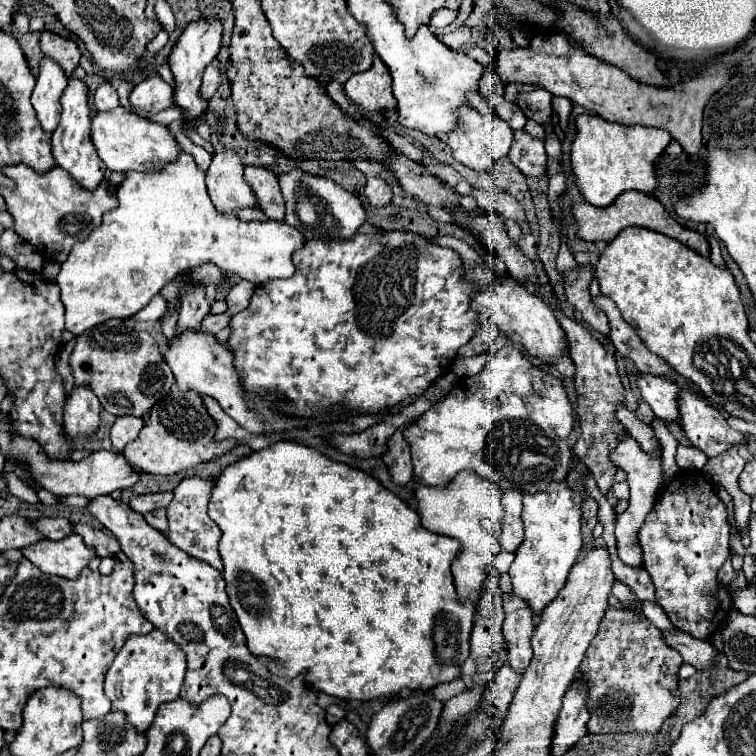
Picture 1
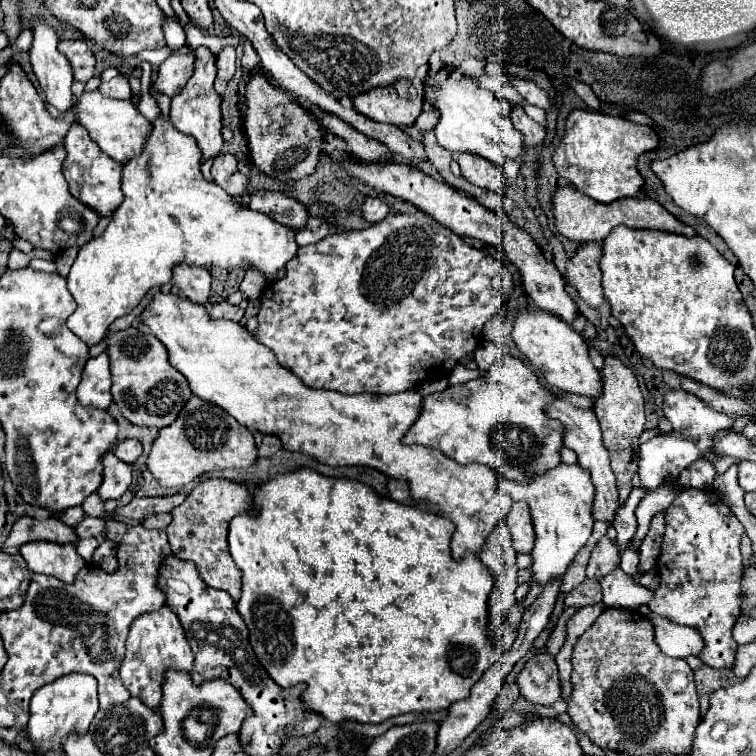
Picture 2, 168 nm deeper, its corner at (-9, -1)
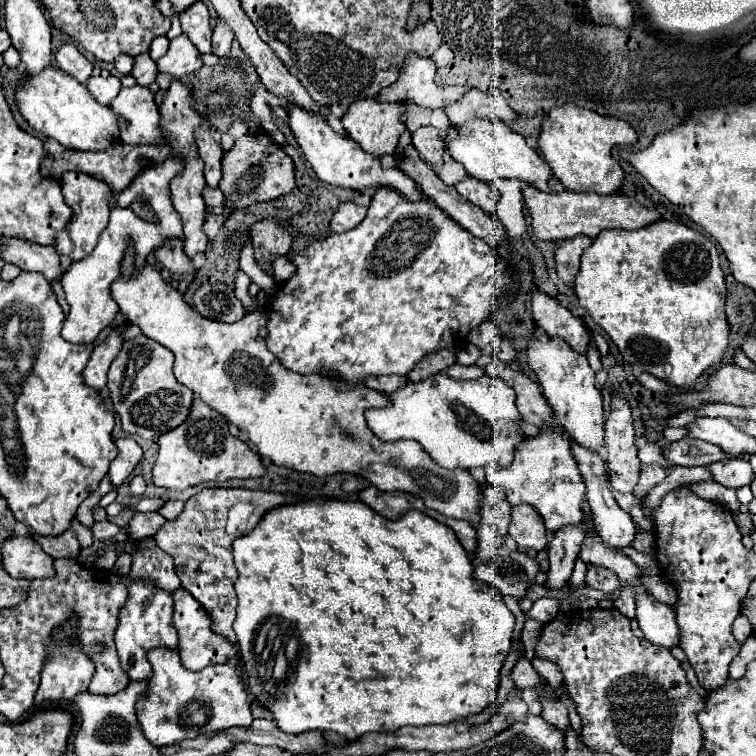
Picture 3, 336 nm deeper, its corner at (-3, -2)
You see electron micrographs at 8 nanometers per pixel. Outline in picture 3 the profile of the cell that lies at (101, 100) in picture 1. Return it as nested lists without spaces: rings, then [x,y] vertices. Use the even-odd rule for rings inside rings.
[[[108,76],[108,78],[88,78],[86,82],[88,92],[100,102],[100,104],[110,104],[110,100],[114,100],[114,96],[118,94],[120,80],[116,76]]]

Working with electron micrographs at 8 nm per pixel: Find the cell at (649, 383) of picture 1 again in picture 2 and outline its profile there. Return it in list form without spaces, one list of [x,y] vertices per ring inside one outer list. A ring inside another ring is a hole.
[[[670,389],[664,395],[664,415],[672,423],[674,431],[686,439],[698,439],[700,435],[714,435],[720,429],[734,425],[734,419],[710,409],[696,395]]]

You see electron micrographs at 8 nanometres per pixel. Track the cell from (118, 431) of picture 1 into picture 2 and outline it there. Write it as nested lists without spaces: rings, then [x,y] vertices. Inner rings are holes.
[[[124,439],[118,443],[116,451],[114,451],[124,463],[134,463],[138,459],[138,455],[142,453],[142,443],[138,439]]]

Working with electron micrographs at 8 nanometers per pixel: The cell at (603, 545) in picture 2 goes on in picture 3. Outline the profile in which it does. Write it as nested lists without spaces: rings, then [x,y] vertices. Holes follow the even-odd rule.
[[[588,568],[586,586],[612,594],[620,586],[620,580],[614,576],[614,572],[610,572],[606,568]]]

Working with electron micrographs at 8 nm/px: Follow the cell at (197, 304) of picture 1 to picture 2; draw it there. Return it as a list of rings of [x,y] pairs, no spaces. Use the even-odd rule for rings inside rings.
[[[180,265],[174,271],[174,285],[180,289],[180,293],[186,295],[192,303],[208,307],[210,297],[210,271],[204,267],[188,267]]]

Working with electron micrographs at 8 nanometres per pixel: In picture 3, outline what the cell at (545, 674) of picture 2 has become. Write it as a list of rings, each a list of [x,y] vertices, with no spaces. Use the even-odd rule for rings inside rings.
[[[540,698],[542,706],[544,706],[544,712],[542,712],[542,718],[546,722],[550,722],[552,726],[556,726],[558,730],[566,732],[570,728],[570,720],[568,720],[568,708],[562,704],[562,702],[554,702],[554,700],[546,700],[546,698]]]

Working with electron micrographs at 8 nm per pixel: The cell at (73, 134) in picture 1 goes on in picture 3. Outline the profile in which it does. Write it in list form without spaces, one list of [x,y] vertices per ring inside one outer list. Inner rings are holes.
[[[68,172],[62,178],[62,194],[64,194],[66,204],[72,208],[74,216],[70,216],[70,222],[66,224],[66,228],[62,232],[56,232],[54,250],[60,256],[68,256],[72,262],[78,262],[94,250],[100,232],[108,224],[108,216],[110,216],[108,200],[110,200],[112,192],[110,192],[108,184],[102,184],[94,176],[86,176],[82,172]]]

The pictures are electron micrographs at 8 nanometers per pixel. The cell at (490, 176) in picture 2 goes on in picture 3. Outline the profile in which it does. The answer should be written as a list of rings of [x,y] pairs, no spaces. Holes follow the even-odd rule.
[[[466,178],[460,184],[456,184],[456,192],[466,198],[468,202],[476,204],[478,208],[482,208],[484,212],[488,212],[490,216],[496,218],[496,208],[498,208],[498,200],[500,194],[490,188],[486,182],[476,180],[476,178]]]

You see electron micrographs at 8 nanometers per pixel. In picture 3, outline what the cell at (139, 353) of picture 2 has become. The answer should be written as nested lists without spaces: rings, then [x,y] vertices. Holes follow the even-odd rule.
[[[136,336],[124,342],[120,354],[108,370],[106,384],[114,410],[120,414],[124,432],[144,440],[156,440],[178,428],[190,416],[194,392],[176,380],[172,374],[172,364],[174,354],[148,336]]]

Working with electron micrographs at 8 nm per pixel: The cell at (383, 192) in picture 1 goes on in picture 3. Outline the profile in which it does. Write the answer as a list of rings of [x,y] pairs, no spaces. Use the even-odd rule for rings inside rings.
[[[344,202],[340,204],[338,212],[330,220],[330,234],[336,232],[346,232],[352,230],[354,226],[360,224],[360,220],[366,216],[366,206],[358,206],[354,202]]]

